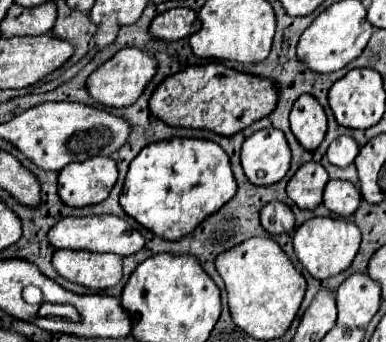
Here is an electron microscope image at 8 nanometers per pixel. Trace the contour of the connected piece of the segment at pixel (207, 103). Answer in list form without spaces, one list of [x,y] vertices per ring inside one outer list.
[[[224,64],[188,66],[168,76],[148,100],[150,114],[168,126],[210,130],[220,136],[234,136],[252,122],[268,116],[276,106],[276,86],[270,80],[236,72]]]

